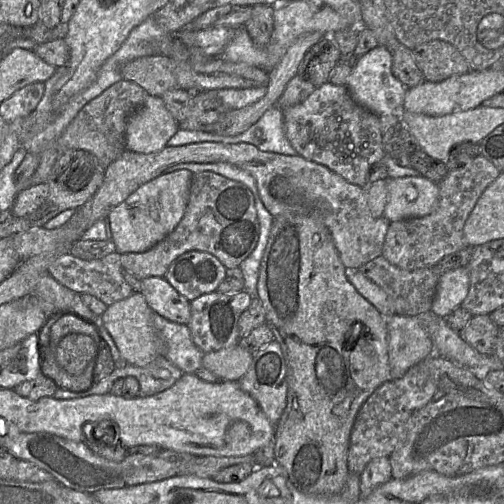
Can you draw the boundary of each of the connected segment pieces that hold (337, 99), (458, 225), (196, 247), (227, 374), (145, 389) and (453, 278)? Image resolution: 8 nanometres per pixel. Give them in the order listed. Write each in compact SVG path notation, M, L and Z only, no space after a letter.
M329 82L317 87L302 103L282 109L285 135L298 155L306 160L323 165L359 187L369 185L370 166L385 156L379 116L360 106L345 85Z
M481 154L458 168L449 170L438 183L438 204L430 214L390 223L382 256L389 263L411 271L436 266L446 256L468 247L463 233L465 222L481 194L500 173L497 167Z
M200 172L193 176L185 214L174 231L145 252L121 254L120 262L124 270L140 280L148 277L164 277L172 262L187 251L208 252L217 257L227 269L234 269L240 267L255 249L259 234L260 225L250 189L241 182L230 180L219 174Z
M239 344L204 354L202 367L220 380L238 382L247 373L254 355Z
M159 355L145 367L127 364L123 368L115 368L98 384L93 384L88 390L89 396L107 394L115 380L132 376L140 384L138 396L148 397L169 389L183 374L178 367Z
M467 266L443 272L438 281L431 310L439 317L447 317L461 306L469 289L469 269Z

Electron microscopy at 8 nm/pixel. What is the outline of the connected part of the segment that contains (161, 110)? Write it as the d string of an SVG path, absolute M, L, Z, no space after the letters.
M149 95L143 105L127 119L127 151L151 154L167 147L179 125L160 97Z

